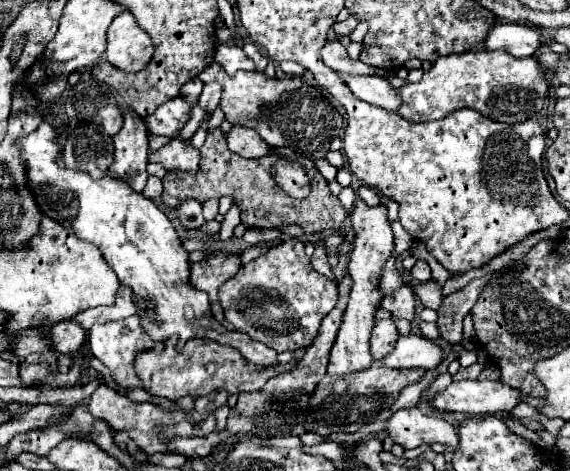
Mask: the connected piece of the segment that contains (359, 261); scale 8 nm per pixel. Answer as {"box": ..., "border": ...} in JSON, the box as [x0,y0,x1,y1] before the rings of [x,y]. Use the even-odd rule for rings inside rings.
{"box":[327,199,393,378],"border":[[[362,199],[355,200],[353,212],[351,212],[351,228],[355,232],[355,248],[353,248],[347,270],[353,278],[353,290],[351,290],[349,306],[343,314],[341,330],[337,334],[333,348],[331,348],[327,374],[333,378],[347,378],[349,374],[353,374],[357,370],[367,370],[373,362],[373,358],[369,356],[369,334],[373,330],[375,310],[381,302],[379,276],[381,276],[383,262],[393,252],[393,232],[391,232],[391,224],[387,220],[387,206],[385,204],[369,206]]]}

